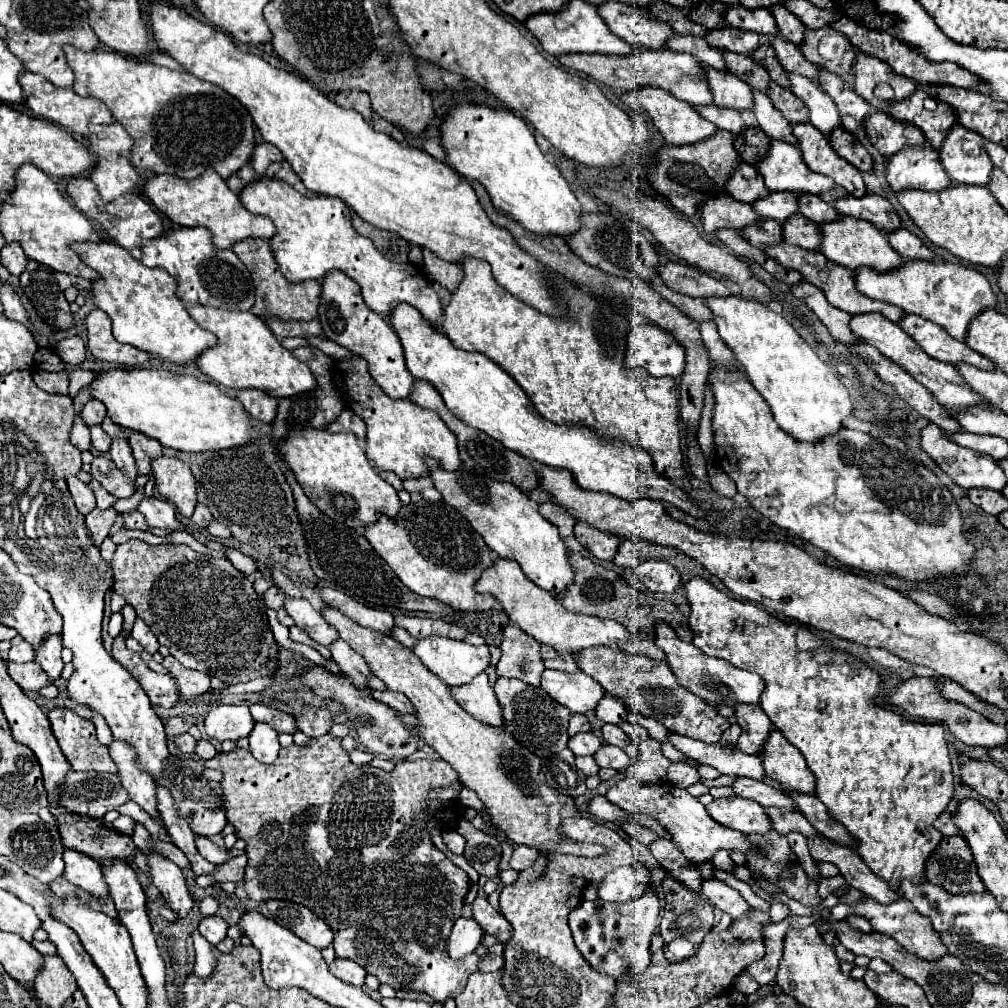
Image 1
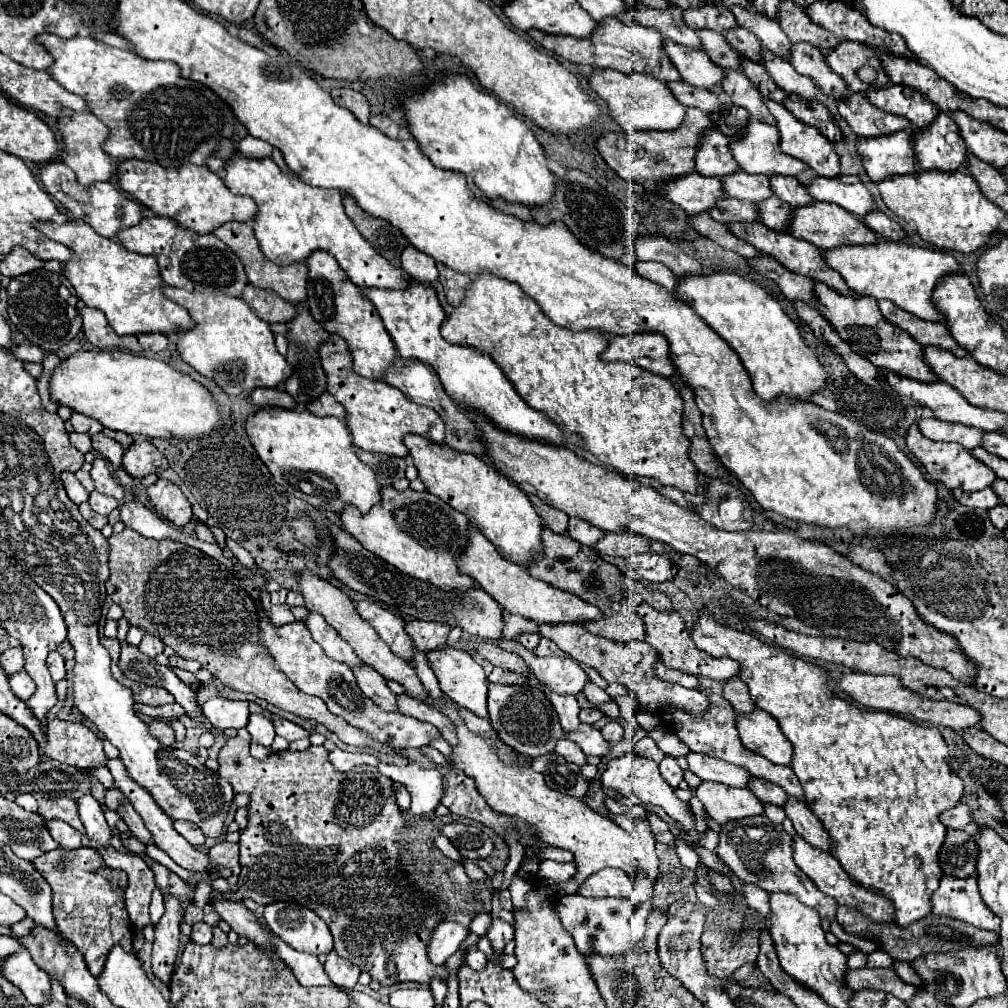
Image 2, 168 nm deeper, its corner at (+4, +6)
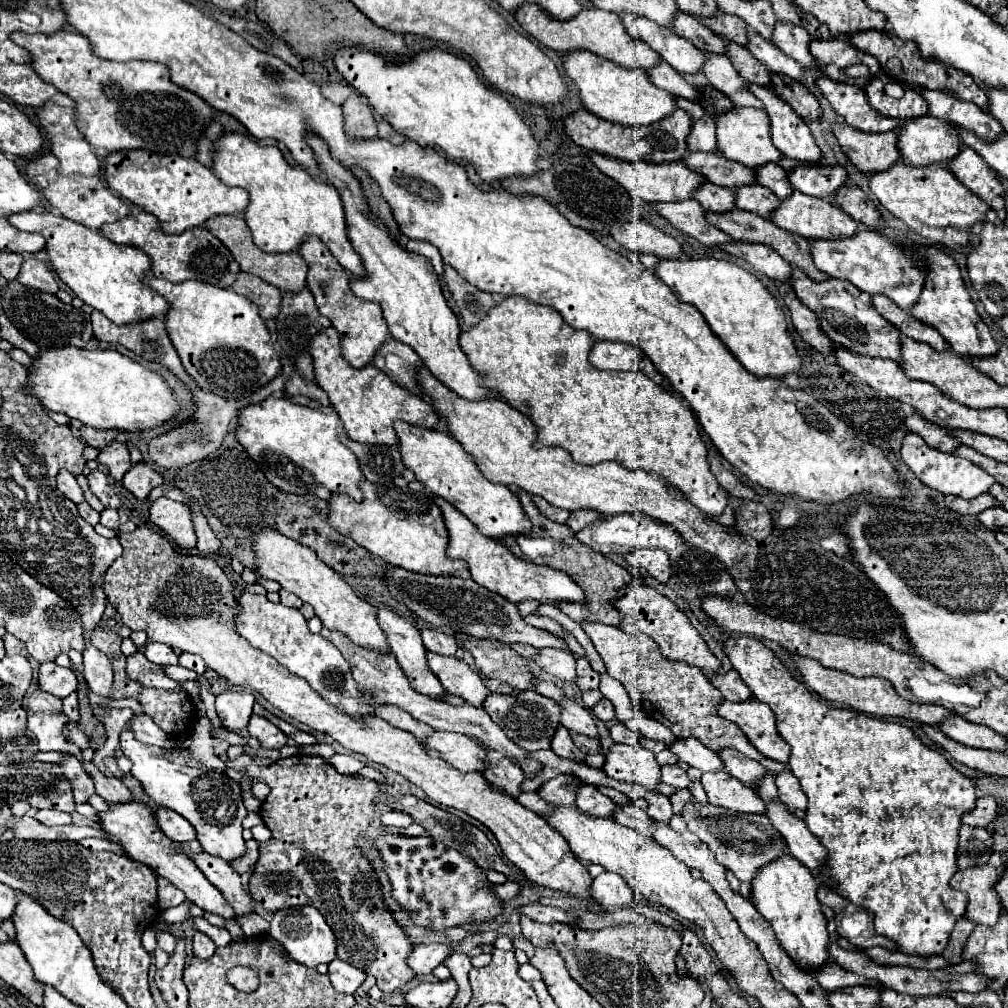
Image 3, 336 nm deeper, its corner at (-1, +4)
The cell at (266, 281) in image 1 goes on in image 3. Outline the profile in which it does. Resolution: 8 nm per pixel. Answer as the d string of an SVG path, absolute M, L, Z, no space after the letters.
M217 215L211 217L209 221L205 221L205 229L211 231L217 239L223 241L223 245L231 251L233 259L239 263L241 271L249 271L257 277L261 277L263 281L275 285L281 291L301 291L305 287L305 277L307 277L307 263L305 259L293 251L293 253L265 253L261 249L257 249L253 245L249 227L245 225L241 215Z

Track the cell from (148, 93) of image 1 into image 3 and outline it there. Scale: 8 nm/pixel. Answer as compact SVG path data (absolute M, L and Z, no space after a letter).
M63 29L57 33L23 33L15 31L9 35L19 47L31 53L31 67L39 77L51 85L55 85L61 93L69 95L75 101L75 123L81 135L95 147L105 151L117 149L149 149L161 155L181 155L195 157L197 139L201 137L205 125L215 117L215 111L209 103L205 103L195 93L177 87L169 79L169 71L161 63L147 61L105 61L91 53L91 45L85 37L75 31Z

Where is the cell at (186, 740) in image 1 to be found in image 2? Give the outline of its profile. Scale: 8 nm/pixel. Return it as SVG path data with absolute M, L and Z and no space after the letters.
M154 721L152 725L152 735L156 735L156 739L160 739L162 745L170 747L174 743L174 729L168 721Z

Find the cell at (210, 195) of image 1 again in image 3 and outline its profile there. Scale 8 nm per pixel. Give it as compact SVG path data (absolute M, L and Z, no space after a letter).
M123 149L107 153L103 169L107 185L123 199L155 215L163 233L183 233L185 229L203 225L209 217L241 213L249 203L245 189L227 187L209 167L191 157L163 157L147 149Z

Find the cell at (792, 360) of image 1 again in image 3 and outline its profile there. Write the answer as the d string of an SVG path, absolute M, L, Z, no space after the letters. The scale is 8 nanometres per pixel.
M713 257L707 259L661 259L655 267L655 275L667 283L673 293L685 301L695 305L705 317L711 331L723 341L723 345L741 361L741 365L757 377L783 377L785 373L801 371L801 357L793 345L793 339L787 333L787 323L783 309L775 301L775 297L765 289L765 285L745 269L737 267L731 261L719 261Z

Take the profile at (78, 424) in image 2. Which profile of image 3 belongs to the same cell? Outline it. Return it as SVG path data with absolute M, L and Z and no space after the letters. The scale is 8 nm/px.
M81 427L81 437L87 441L87 445L95 447L95 449L103 449L107 445L111 445L117 439L119 431L117 429L93 429L93 427Z

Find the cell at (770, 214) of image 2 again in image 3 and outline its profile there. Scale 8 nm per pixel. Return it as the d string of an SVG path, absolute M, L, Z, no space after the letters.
M753 183L753 185L743 185L735 191L735 205L739 209L757 213L761 217L769 217L769 213L773 209L777 209L781 201L775 197L773 191L769 191L767 187Z

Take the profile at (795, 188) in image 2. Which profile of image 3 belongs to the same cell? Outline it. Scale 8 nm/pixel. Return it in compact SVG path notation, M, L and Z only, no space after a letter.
M777 163L759 165L755 169L755 181L769 187L779 199L785 199L785 197L789 197L789 193L793 193L793 187L789 185L785 169Z

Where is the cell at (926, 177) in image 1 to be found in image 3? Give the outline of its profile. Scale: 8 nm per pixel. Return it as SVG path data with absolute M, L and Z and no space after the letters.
M835 123L833 135L847 159L865 175L883 171L899 159L897 131L863 133L845 123Z

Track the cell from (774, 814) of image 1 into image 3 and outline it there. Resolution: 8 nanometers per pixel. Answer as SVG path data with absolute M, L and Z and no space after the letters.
M721 749L721 751L717 751L717 755L721 757L727 773L733 775L733 777L737 777L745 785L759 783L765 777L765 773L767 773L765 767L761 767L757 761L745 757L737 749Z

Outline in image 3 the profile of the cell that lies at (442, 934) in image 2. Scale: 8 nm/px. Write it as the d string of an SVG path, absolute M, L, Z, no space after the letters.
M429 943L429 945L417 945L409 957L407 957L407 965L419 975L427 975L431 973L439 963L445 961L445 957L451 953L449 947L441 945L441 943Z

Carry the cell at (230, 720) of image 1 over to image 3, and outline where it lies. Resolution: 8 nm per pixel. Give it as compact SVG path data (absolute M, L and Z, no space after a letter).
M223 691L215 697L217 715L223 721L223 725L231 731L243 729L249 723L249 717L253 713L255 697L247 691Z

